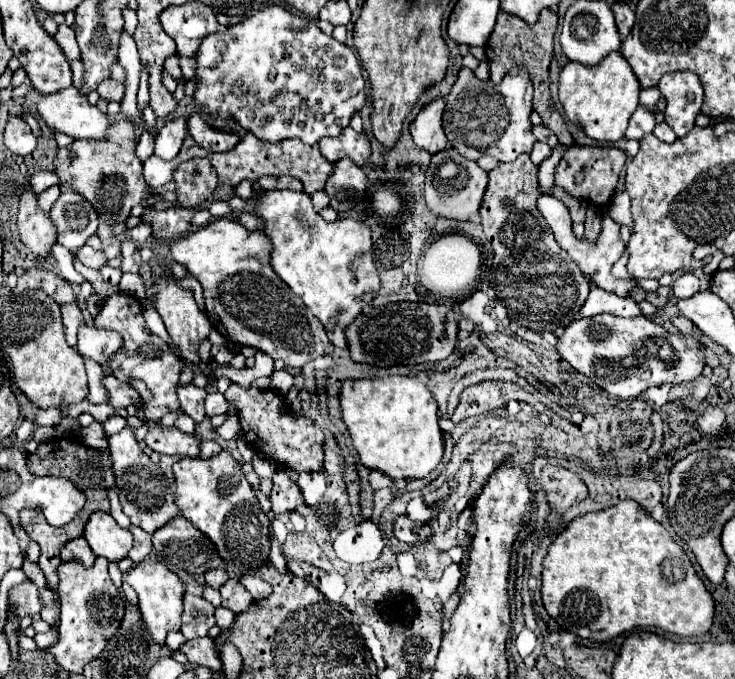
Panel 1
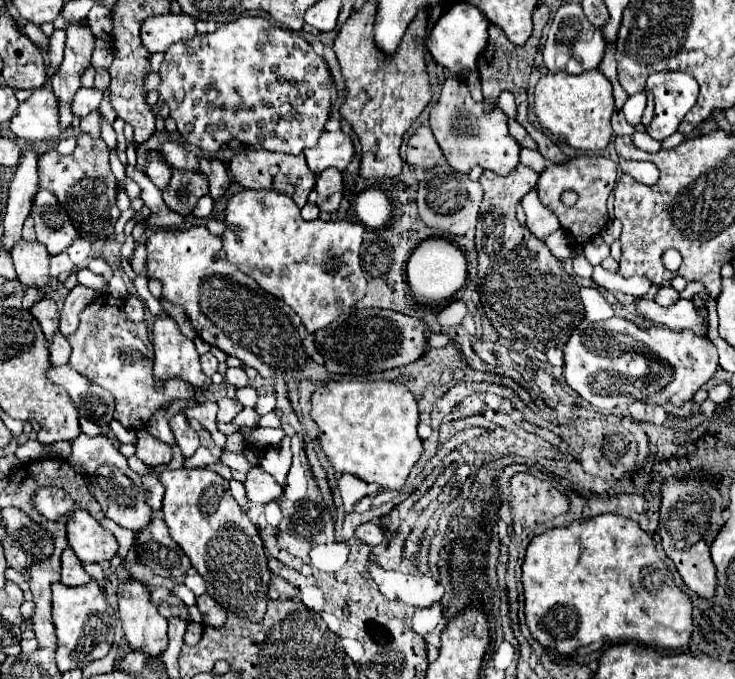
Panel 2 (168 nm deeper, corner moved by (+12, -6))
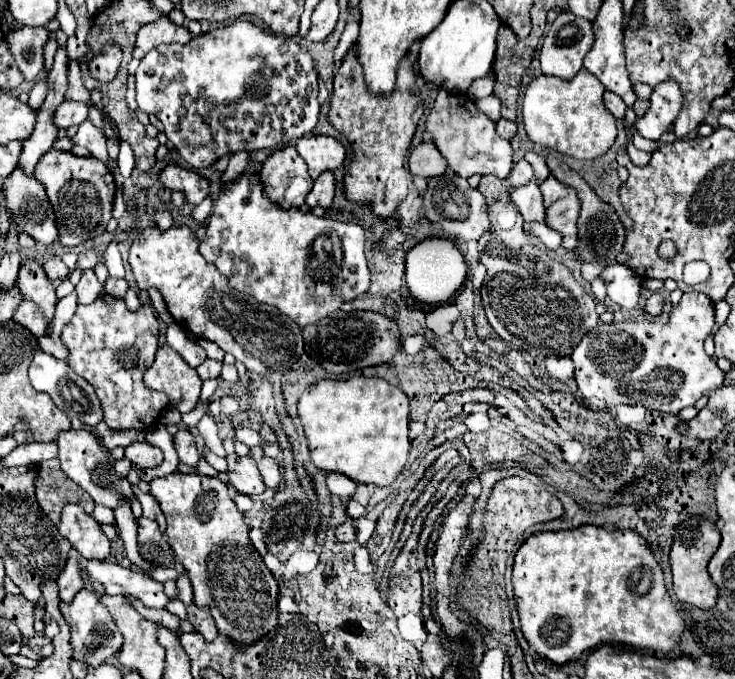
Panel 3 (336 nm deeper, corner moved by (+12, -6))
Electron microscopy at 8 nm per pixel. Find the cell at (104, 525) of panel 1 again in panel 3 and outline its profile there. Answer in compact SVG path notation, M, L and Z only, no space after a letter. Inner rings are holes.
M78 504L64 506L58 530L86 560L106 560L112 552L100 524Z

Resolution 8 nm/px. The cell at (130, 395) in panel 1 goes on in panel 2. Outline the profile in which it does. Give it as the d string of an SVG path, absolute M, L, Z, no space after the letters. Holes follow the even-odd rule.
M50 366L48 380L62 386L72 398L78 414L98 426L106 426L114 416L114 398L108 390L92 384L72 366Z

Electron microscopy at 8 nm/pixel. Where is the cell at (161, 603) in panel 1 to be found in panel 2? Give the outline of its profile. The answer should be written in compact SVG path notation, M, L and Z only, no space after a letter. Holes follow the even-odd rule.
M138 580L120 582L116 596L118 596L118 614L120 614L122 628L124 628L124 634L126 634L126 640L130 644L130 648L132 650L142 650L150 658L158 658L168 646L168 636L166 636L168 620L164 616L160 616L156 606L150 602L146 586Z

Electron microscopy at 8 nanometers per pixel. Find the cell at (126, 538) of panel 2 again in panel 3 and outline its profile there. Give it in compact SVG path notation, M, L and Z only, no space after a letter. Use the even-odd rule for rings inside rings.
M96 504L92 516L96 518L98 524L110 524L110 526L116 524L116 520L114 520L114 510L110 510L110 508L106 508L106 506L98 506L98 504Z

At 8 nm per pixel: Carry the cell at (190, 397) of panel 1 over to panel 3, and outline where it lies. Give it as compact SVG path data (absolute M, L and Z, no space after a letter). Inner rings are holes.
M178 430L178 432L174 434L174 446L176 446L178 458L180 458L182 464L188 464L188 466L196 466L196 464L198 464L200 454L198 454L196 440L194 440L194 436L190 434L190 430Z

